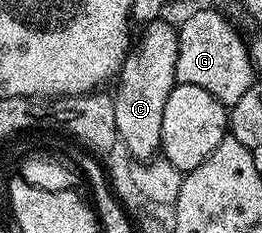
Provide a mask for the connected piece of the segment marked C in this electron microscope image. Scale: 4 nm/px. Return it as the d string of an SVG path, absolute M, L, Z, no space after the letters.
M160 18L144 25L141 38L136 39L121 66L113 90L118 139L138 161L152 159L160 149L163 111L167 98L176 86L175 65L178 59L178 29Z

